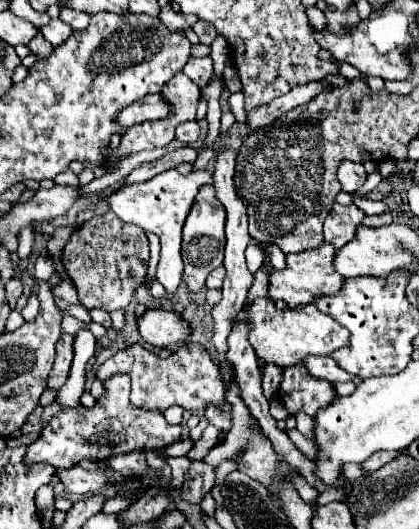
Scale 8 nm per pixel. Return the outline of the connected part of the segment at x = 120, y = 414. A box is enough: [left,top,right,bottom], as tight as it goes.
[26,374,184,468]

